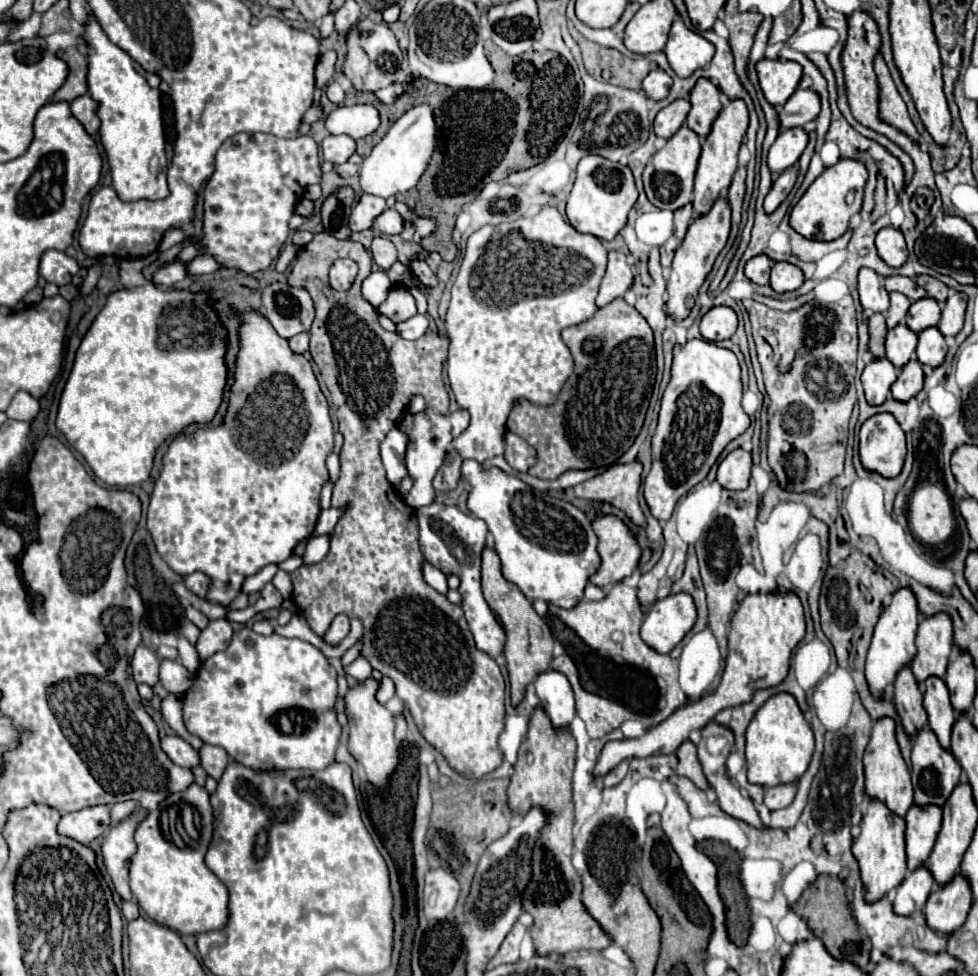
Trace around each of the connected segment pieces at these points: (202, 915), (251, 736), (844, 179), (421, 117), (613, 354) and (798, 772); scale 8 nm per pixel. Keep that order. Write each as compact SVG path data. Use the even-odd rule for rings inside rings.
M197 783L161 801L135 831L137 853L129 869L131 893L153 921L179 935L219 931L229 921L227 887L205 865L211 835L213 807L209 803L209 793Z
M245 627L233 635L227 649L211 655L197 669L193 687L183 695L183 723L191 735L197 735L203 743L223 747L233 761L253 771L321 771L335 761L335 749L341 735L341 725L335 715L335 697L337 671L319 649L301 639L287 639L277 633L263 637ZM297 705L303 705L303 711L309 715L309 723L301 733L287 735L279 729L277 717Z
M841 159L839 163L827 167L811 183L811 187L805 191L805 195L799 199L799 203L793 207L789 225L795 231L799 231L801 235L813 237L813 239L831 241L831 239L841 237L847 231L851 217L861 211L865 183L867 183L867 167L857 159Z
M425 103L411 107L401 119L393 123L387 135L365 157L359 171L363 191L387 199L389 195L413 189L421 179L421 175L425 173L435 147L437 147L437 121L433 109Z
M621 297L601 307L589 321L563 329L561 335L575 359L573 375L561 389L561 395L549 407L537 407L529 401L521 401L511 409L507 419L507 431L523 437L537 449L537 463L529 469L529 473L539 479L557 479L569 469L609 467L617 463L617 459L633 445L641 431L657 373L653 331L649 323L641 319L641 313Z
M775 693L765 701L753 717L753 723L747 727L747 777L751 783L763 787L797 781L807 771L813 749L811 725L805 721L795 697L791 693Z

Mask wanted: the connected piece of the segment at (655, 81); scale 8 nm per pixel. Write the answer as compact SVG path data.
M657 67L657 69L653 69L653 71L643 79L643 91L645 91L647 97L659 101L659 99L663 99L663 97L667 95L671 83L673 83L673 79L671 79L663 69Z

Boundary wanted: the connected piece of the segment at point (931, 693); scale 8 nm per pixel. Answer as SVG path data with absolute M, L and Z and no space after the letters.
M927 677L923 683L923 695L925 695L925 711L929 715L929 729L937 735L939 743L947 749L951 739L951 729L955 723L957 713L953 711L953 705L949 703L949 689L945 687L945 681L941 677Z

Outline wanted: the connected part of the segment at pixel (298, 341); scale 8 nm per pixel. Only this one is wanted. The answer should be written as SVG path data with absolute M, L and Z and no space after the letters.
M295 335L293 339L289 339L289 347L293 353L299 353L303 355L307 349L309 349L309 335Z

